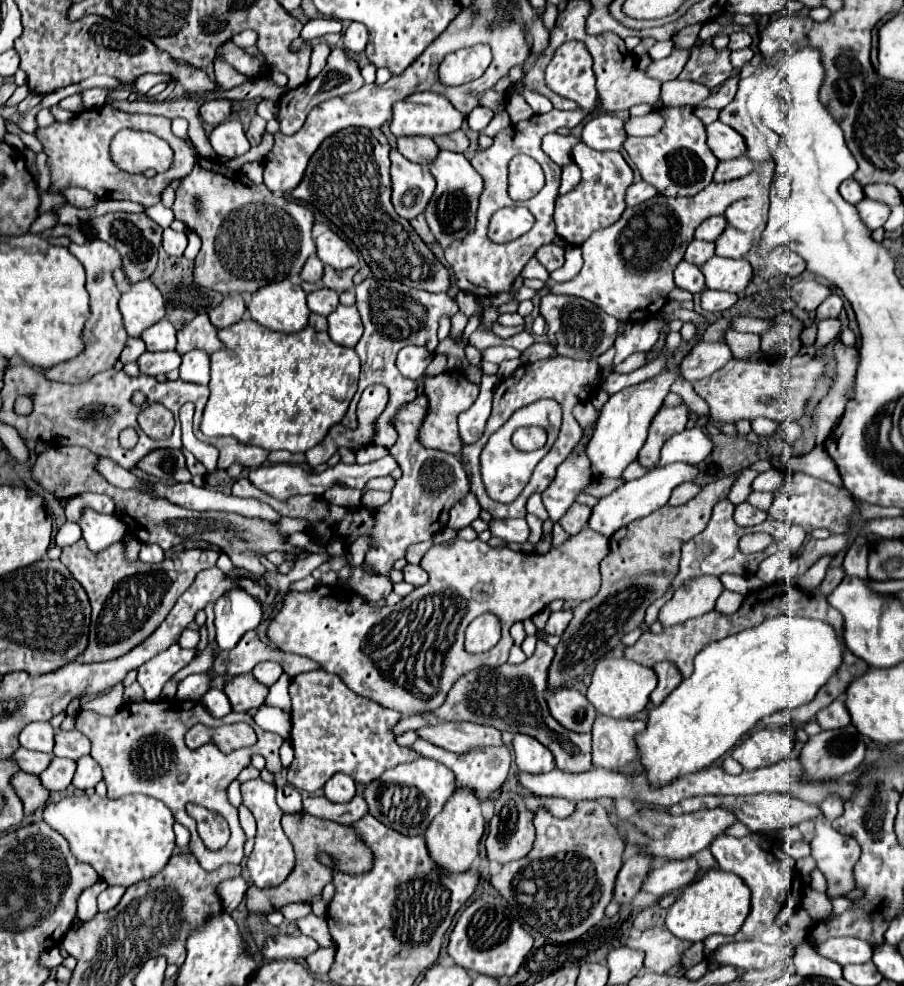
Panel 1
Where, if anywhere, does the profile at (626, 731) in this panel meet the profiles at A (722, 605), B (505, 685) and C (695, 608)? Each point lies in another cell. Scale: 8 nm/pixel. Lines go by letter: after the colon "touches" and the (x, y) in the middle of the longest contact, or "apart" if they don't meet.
A: apart
B: touches (590, 749)
C: apart

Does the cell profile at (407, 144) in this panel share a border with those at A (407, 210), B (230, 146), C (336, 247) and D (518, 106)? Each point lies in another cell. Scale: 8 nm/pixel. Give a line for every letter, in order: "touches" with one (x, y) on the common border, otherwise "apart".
A: touches (410, 159)
B: apart
C: apart
D: apart

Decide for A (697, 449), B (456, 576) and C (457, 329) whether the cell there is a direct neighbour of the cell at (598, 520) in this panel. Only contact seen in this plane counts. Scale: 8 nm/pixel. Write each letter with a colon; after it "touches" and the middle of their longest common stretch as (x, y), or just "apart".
A: touches (678, 461)
B: touches (598, 531)
C: apart

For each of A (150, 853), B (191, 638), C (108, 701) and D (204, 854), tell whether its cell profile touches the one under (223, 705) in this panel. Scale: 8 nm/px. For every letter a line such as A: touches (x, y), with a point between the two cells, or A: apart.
A: apart
B: apart
C: apart
D: touches (208, 711)

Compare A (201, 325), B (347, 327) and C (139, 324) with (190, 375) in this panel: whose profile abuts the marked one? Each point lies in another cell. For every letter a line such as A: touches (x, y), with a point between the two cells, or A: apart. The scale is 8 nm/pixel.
A: touches (196, 349)
B: apart
C: apart

